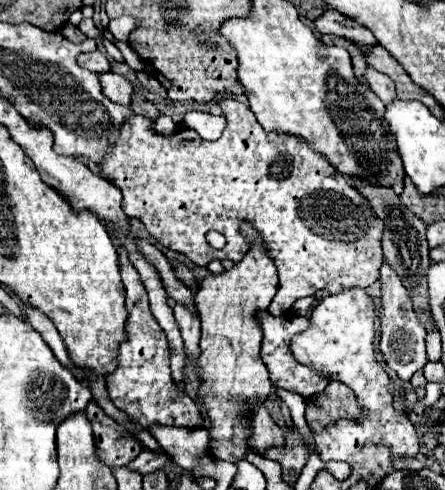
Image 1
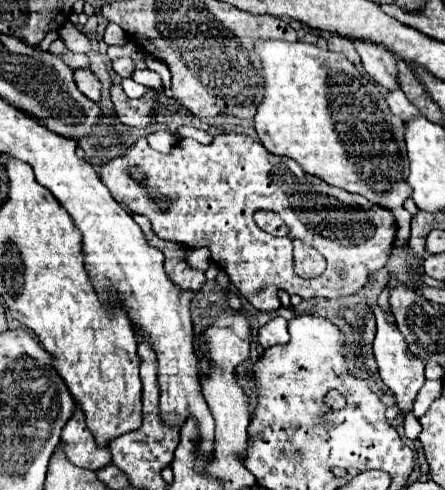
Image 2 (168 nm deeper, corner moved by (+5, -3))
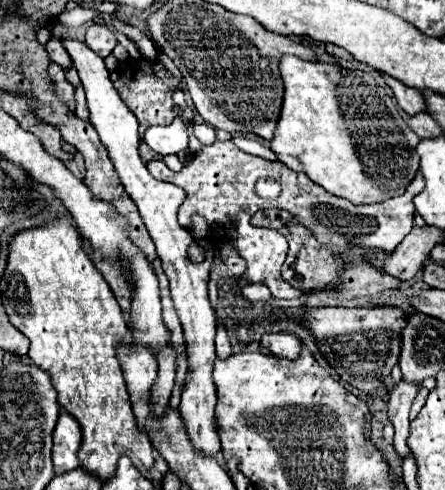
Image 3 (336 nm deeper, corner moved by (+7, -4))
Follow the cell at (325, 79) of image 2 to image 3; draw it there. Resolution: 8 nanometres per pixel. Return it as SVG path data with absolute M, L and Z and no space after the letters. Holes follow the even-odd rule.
M285 55L279 59L279 69L281 69L281 79L283 79L283 103L281 103L281 113L279 113L279 119L277 119L277 125L275 125L275 131L273 131L273 139L269 141L269 147L271 151L277 155L279 161L283 161L289 169L293 171L303 171L311 181L315 181L317 185L321 185L325 191L329 191L331 195L337 195L337 197L343 197L343 199L349 199L351 203L377 203L377 201L385 201L389 197L395 197L395 195L401 195L405 193L407 185L415 179L417 175L417 167L419 167L419 161L417 161L417 153L415 153L415 147L417 147L417 141L419 137L407 127L405 119L403 119L403 113L397 109L397 103L389 91L389 87L381 81L377 81L377 77L373 77L371 73L363 73L363 71L351 71L351 69L345 69L341 65L333 65L333 63L321 63L321 61L303 61L295 55Z

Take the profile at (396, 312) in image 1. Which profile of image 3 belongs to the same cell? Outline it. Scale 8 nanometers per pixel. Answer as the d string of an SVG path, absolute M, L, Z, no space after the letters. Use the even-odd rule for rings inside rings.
M401 379L387 393L389 395L387 411L389 411L391 423L395 425L395 441L393 441L393 445L395 445L395 451L399 453L399 457L407 457L411 453L411 449L407 445L409 409L411 409L411 403L413 403L417 391L419 391L419 385Z

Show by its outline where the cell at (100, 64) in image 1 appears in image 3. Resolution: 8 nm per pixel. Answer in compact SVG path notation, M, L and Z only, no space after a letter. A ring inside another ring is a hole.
M49 39L49 43L45 45L45 49L47 49L47 53L49 53L49 59L51 59L53 63L61 65L63 69L69 69L69 67L73 67L73 61L71 61L69 53L67 53L67 49L61 45L61 41L59 41L59 39Z

